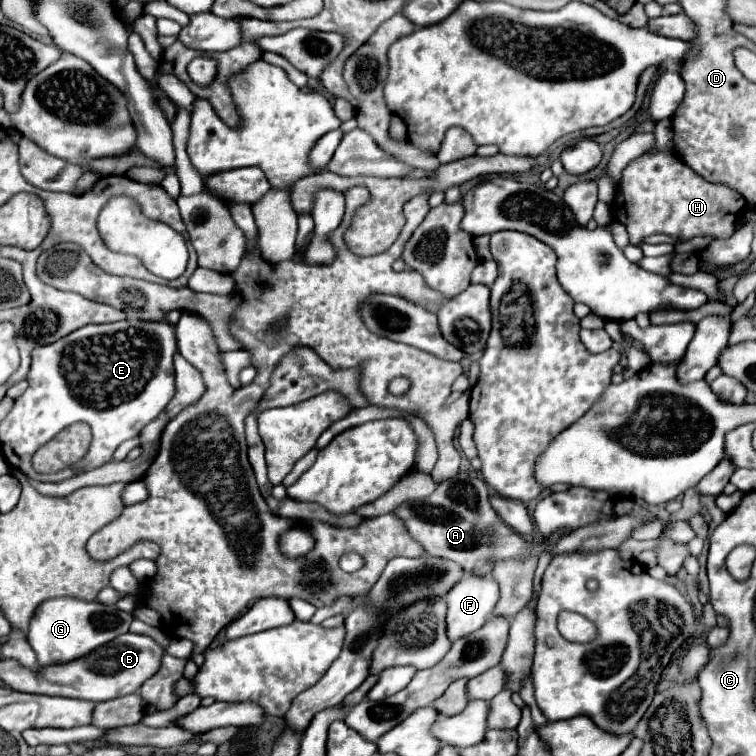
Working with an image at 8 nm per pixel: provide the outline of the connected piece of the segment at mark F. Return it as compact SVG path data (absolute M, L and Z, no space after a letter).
M465 575L445 597L447 637L457 641L487 623L499 599L499 587L491 577Z

